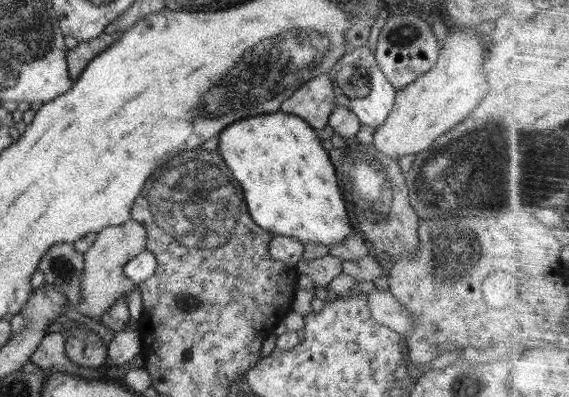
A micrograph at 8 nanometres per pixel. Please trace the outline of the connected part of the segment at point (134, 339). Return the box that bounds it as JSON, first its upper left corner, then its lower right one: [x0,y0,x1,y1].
[107,329,143,366]

